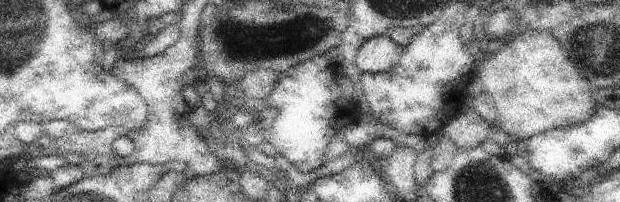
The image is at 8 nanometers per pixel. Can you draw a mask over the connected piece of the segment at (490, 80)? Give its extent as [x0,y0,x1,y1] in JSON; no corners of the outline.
[475,29,597,144]

